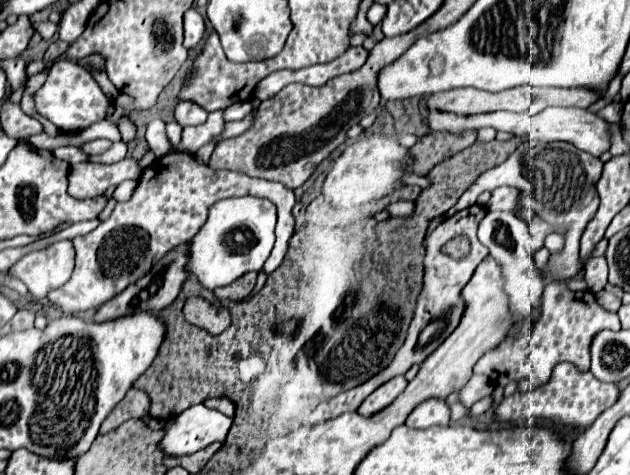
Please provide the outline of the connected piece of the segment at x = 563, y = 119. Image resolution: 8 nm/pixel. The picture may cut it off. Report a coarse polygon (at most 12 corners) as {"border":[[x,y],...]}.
{"border":[[548,106],[540,114],[444,114],[428,110],[430,130],[494,128],[564,140],[600,156],[608,122],[584,108]]}

